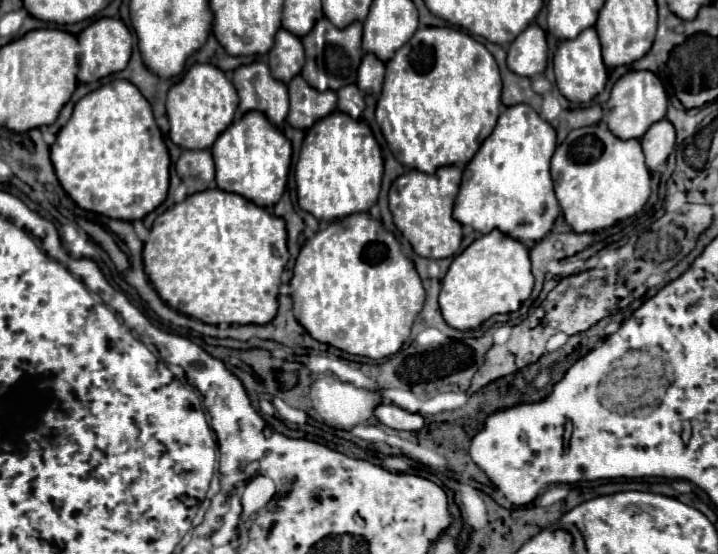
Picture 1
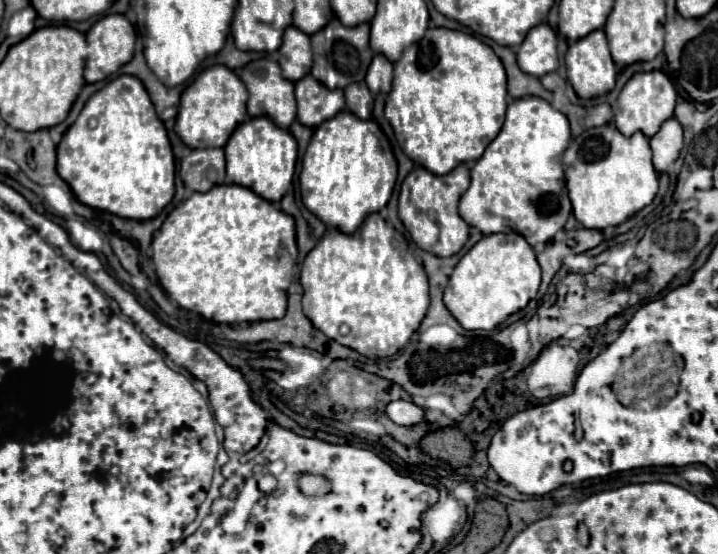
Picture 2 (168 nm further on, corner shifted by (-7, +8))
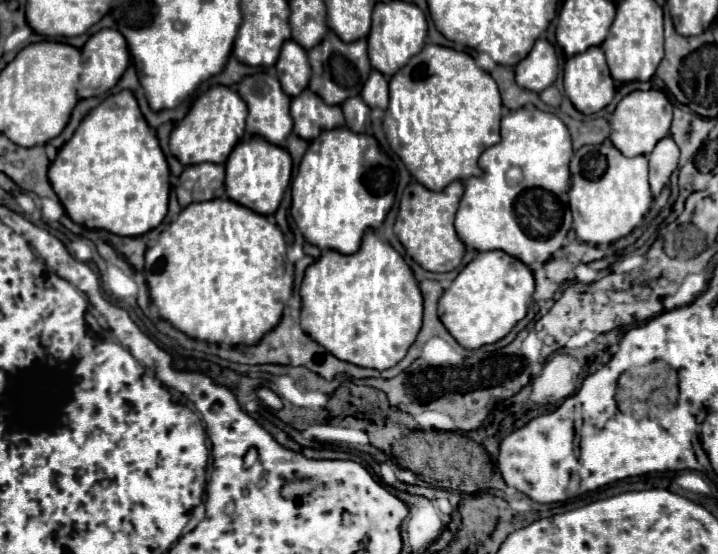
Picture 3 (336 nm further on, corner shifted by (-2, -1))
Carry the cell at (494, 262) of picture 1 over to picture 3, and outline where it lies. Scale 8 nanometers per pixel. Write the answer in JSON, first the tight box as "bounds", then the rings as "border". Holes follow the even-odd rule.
{"bounds":[438,250,534,350],"border":[[[502,250],[480,252],[442,294],[438,316],[456,342],[468,350],[496,344],[520,322],[534,294],[534,276],[526,264]]]}

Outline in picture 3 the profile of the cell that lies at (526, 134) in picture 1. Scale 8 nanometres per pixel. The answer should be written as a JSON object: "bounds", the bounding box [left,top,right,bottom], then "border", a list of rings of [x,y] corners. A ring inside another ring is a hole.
{"bounds":[454,108,574,266],"border":[[[520,108],[508,112],[502,118],[502,140],[490,148],[486,148],[478,160],[484,176],[472,176],[464,182],[464,196],[460,208],[456,212],[454,226],[458,238],[478,250],[502,250],[522,264],[530,266],[534,262],[546,262],[562,248],[566,234],[572,228],[572,212],[568,206],[568,188],[570,188],[570,160],[574,156],[572,138],[566,124],[550,112],[542,112],[538,108]],[[516,166],[522,170],[520,182],[508,182],[506,172]]]}

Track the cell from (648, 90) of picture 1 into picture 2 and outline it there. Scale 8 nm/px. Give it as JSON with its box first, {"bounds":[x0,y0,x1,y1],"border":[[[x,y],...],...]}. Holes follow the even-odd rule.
{"bounds":[615,71,678,137],"border":[[[643,71],[635,73],[625,87],[621,89],[617,97],[617,113],[615,113],[615,125],[623,135],[633,135],[641,131],[645,137],[653,137],[661,123],[673,117],[673,111],[676,106],[678,94],[673,81],[663,71]]]}

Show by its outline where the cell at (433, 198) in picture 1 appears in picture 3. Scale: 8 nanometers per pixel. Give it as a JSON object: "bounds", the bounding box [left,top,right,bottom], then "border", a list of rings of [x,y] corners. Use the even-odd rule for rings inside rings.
{"bounds":[394,182,464,272],"border":[[[410,182],[400,200],[400,212],[394,224],[394,234],[406,248],[406,254],[414,258],[424,270],[450,272],[460,266],[464,256],[464,244],[454,230],[454,216],[458,202],[464,194],[462,182],[452,182],[442,192],[432,192],[418,182]]]}

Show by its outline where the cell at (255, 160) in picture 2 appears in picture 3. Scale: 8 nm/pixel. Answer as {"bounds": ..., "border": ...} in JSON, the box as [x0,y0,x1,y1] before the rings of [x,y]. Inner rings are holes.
{"bounds":[226,136,292,216],"border":[[[254,136],[246,142],[244,140],[238,142],[226,160],[226,194],[230,200],[262,216],[268,216],[276,212],[284,196],[284,190],[290,184],[290,176],[292,176],[292,158],[288,150],[270,144],[260,136]]]}

